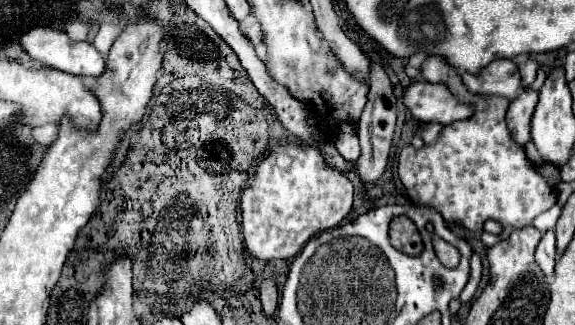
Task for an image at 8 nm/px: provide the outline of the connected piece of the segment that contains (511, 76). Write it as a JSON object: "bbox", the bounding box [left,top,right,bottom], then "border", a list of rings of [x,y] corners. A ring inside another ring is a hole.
{"bbox":[463,59,521,99],"border":[[[497,59],[479,71],[479,75],[463,73],[463,83],[471,93],[481,95],[503,95],[507,99],[515,99],[521,89],[519,69],[511,59]]]}

